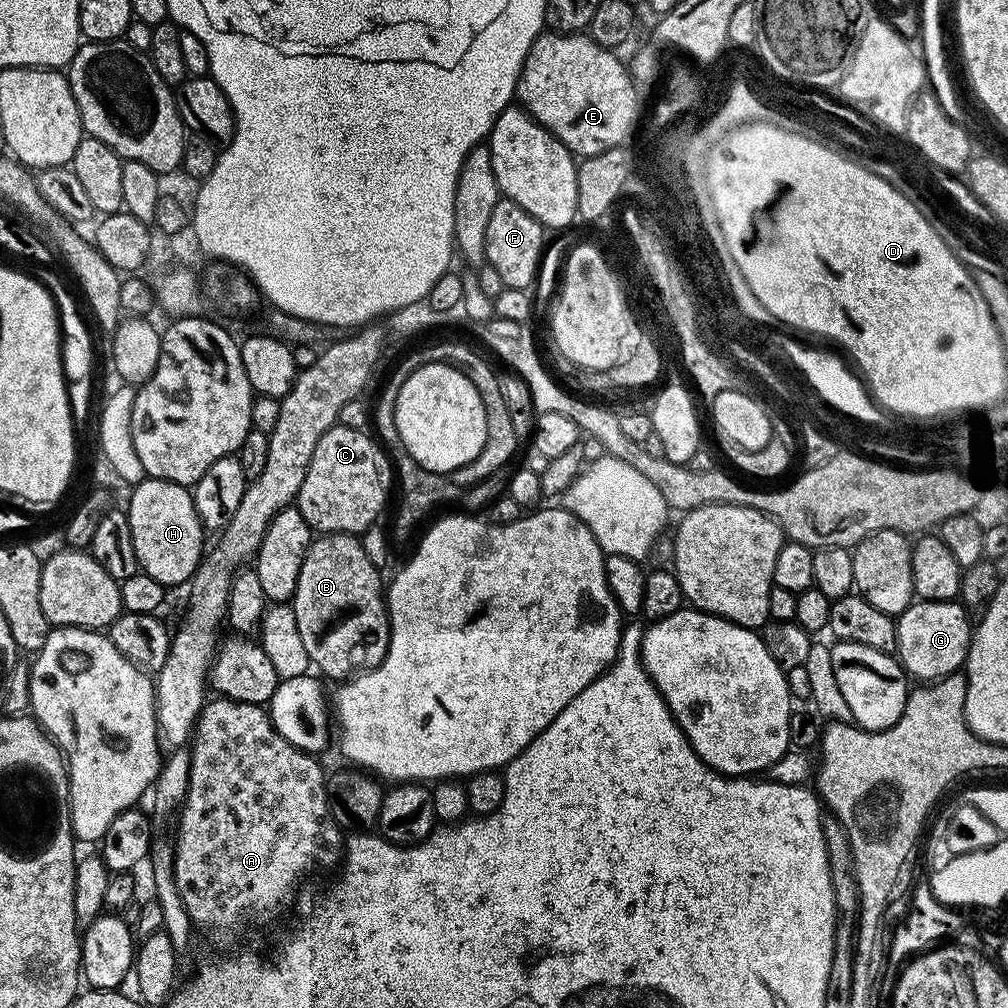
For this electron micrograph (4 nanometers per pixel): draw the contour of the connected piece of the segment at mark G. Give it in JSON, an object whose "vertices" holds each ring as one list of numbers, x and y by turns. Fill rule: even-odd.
{"vertices":[[917,599,896,620,896,643,895,655,898,657,905,673,913,681,931,682,941,680,950,674,961,671,968,659,968,648,972,644,973,621,965,610,964,605,956,600,921,600]]}

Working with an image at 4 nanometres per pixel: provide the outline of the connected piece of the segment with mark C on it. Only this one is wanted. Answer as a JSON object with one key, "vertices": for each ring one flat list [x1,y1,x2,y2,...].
{"vertices":[[337,426,322,434,318,446,314,446,314,458,310,458,302,490,294,501,313,533,363,534,379,521,376,519,384,508,384,491,388,488,384,477,388,468,380,464,380,452,368,435,367,431]]}

